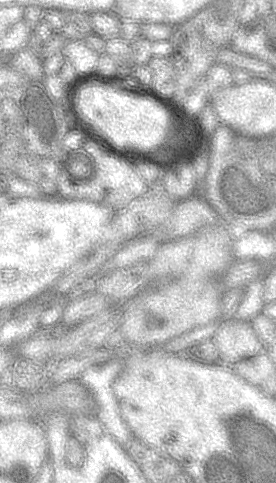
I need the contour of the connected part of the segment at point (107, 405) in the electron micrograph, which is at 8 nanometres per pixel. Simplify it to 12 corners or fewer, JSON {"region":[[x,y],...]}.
{"region":[[112,359],[77,378],[92,394],[96,418],[126,450],[133,437],[113,384],[124,369]]}

